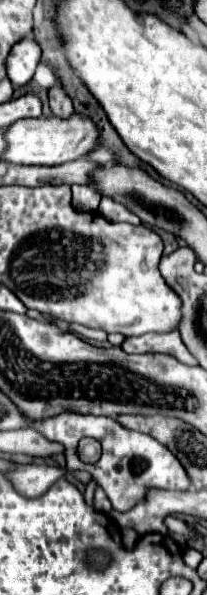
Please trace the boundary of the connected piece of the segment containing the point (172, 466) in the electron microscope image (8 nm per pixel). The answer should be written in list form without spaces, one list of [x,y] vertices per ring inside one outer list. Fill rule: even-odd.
[[[61,413],[59,417],[47,419],[43,423],[31,423],[29,427],[41,431],[49,441],[57,441],[65,447],[65,459],[67,459],[67,471],[89,471],[91,477],[105,489],[109,501],[113,503],[113,509],[117,511],[129,511],[137,503],[145,499],[145,493],[153,489],[167,489],[167,491],[187,491],[191,487],[191,481],[183,469],[183,465],[177,461],[177,457],[163,447],[153,437],[129,431],[121,427],[111,417],[93,417],[93,415],[77,415],[77,413]],[[81,437],[95,437],[103,445],[103,455],[95,465],[87,465],[77,457],[77,443]]]

